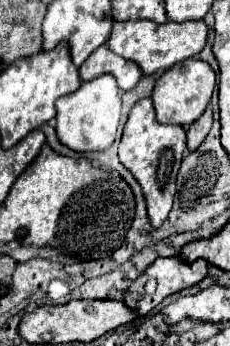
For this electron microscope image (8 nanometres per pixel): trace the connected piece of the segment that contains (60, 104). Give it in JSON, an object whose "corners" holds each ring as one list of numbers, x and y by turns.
{"corners":[[102,74,90,82,82,82,82,86,76,92,62,96,56,102,58,140,76,152,106,150,116,140,120,108,122,108,120,94,122,92,118,90,114,78,110,78,110,74]]}

